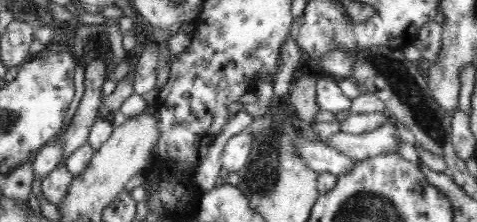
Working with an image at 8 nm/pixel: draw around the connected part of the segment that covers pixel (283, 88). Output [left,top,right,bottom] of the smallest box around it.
[273,35,303,99]

